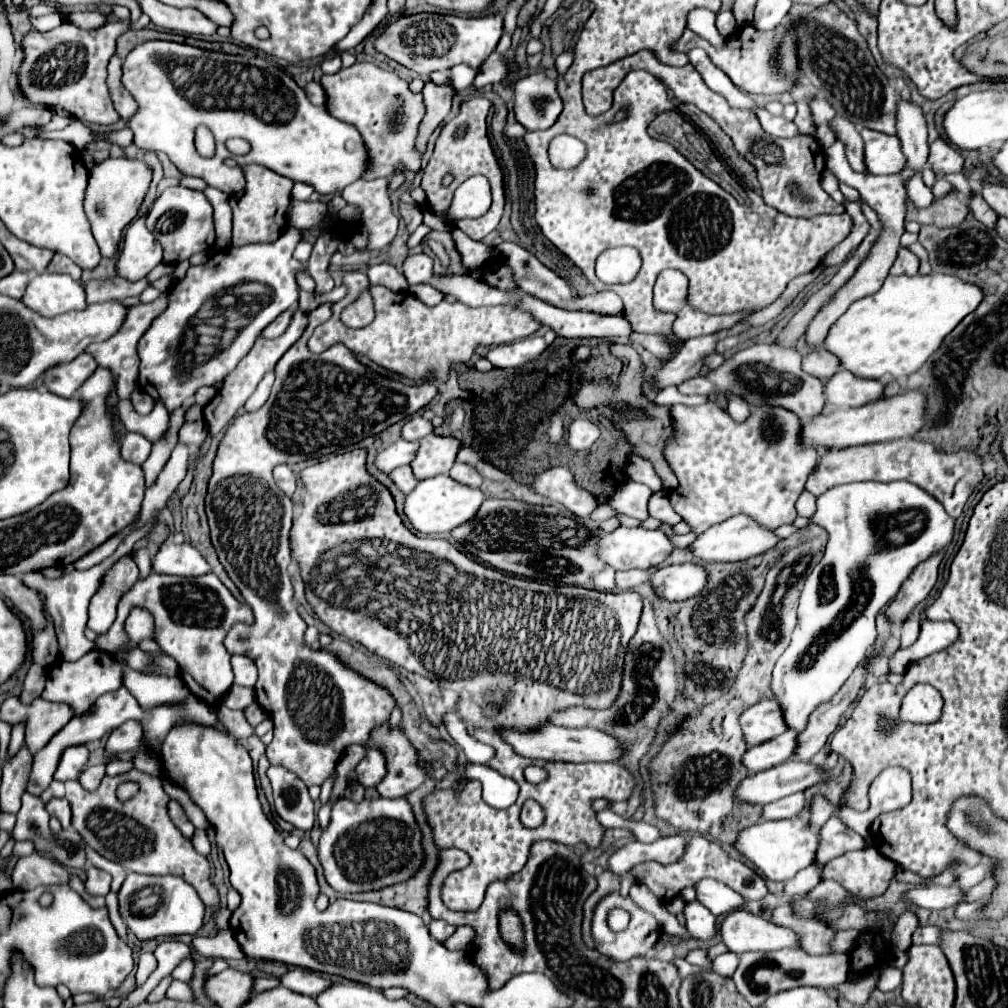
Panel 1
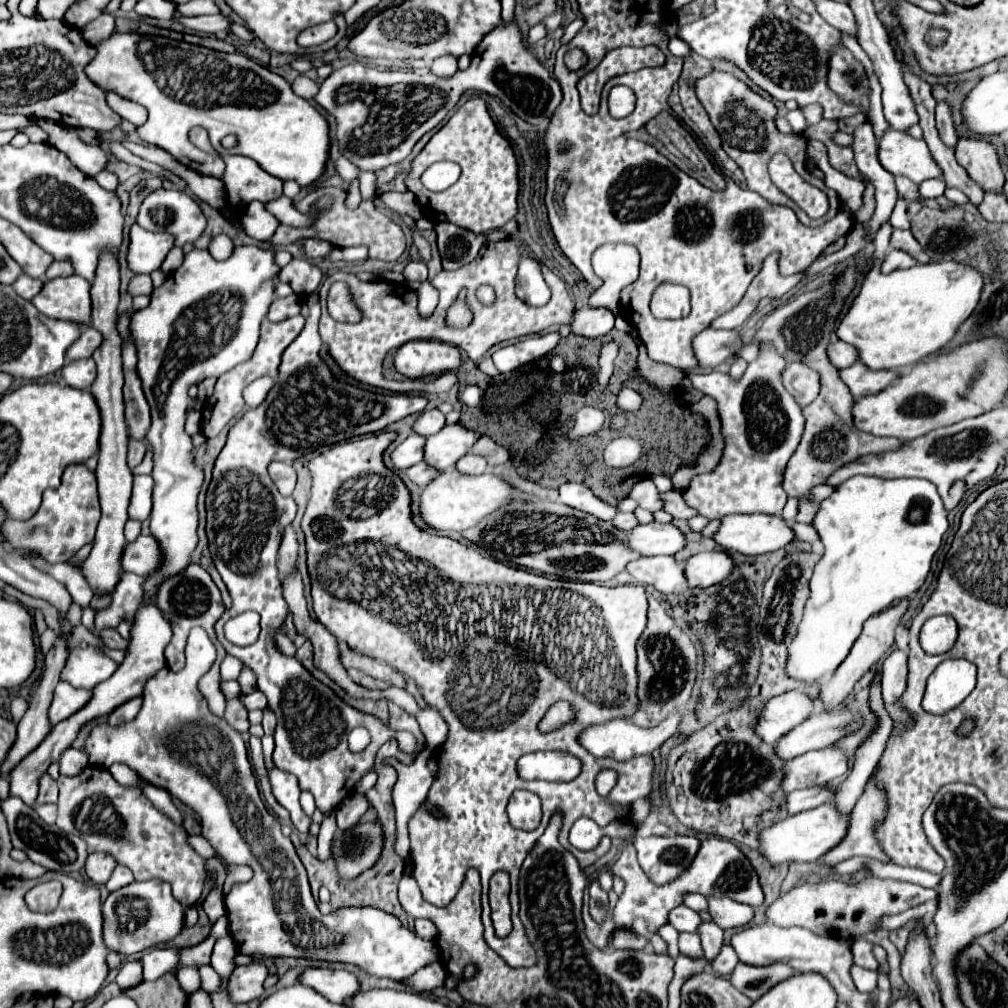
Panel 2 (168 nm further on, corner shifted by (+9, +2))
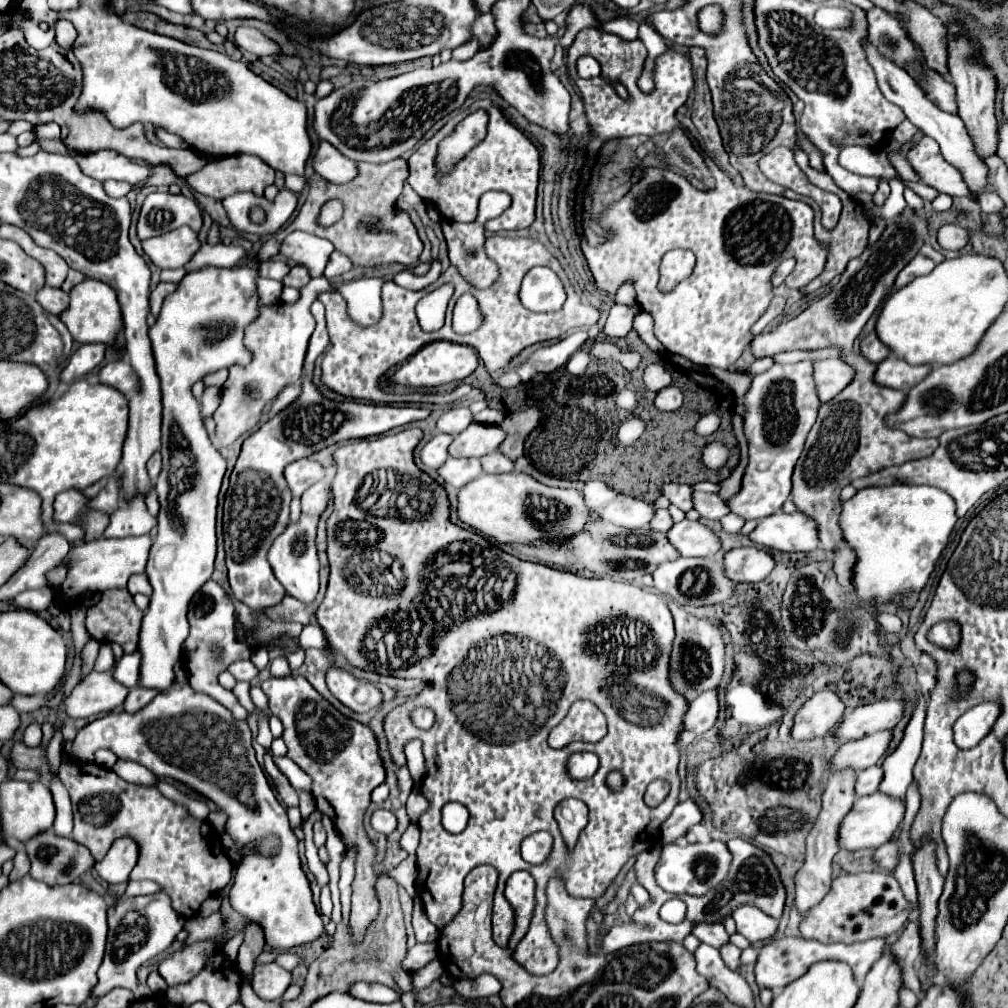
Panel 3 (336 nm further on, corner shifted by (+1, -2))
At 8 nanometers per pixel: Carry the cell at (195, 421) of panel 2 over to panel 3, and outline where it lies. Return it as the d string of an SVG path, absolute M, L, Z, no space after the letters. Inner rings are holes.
M207 386L203 396L201 396L201 412L203 412L203 418L205 416L211 416L217 406L219 406L219 400L221 400L221 388L219 386Z

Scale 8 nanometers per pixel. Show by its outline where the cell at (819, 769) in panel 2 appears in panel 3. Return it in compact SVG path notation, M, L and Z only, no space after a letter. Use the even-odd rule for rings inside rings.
M881 730L861 740L851 740L843 744L839 752L833 756L831 768L833 770L839 770L839 768L865 770L869 766L875 766L879 760L883 760L891 738L893 738L893 730Z

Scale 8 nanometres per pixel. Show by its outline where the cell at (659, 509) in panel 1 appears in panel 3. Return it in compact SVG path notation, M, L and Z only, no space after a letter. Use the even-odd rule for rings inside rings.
M695 492L693 496L695 500L695 510L699 510L699 514L703 518L711 518L711 520L719 520L725 514L729 514L729 506L725 500L721 500L717 494L705 494L705 492Z

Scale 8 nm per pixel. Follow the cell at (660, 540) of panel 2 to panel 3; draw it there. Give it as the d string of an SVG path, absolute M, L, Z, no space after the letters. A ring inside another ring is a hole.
M693 520L677 522L667 532L667 538L681 552L681 556L715 556L721 548L721 538L711 528Z

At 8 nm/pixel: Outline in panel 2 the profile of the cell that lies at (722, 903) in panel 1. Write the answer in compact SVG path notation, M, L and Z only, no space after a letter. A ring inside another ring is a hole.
M707 898L709 914L723 930L747 924L753 918L753 908L733 902L731 898Z

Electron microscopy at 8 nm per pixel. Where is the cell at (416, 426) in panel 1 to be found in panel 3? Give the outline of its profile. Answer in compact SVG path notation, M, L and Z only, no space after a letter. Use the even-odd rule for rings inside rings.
M455 406L455 408L449 408L437 422L437 428L439 432L445 432L445 434L459 434L461 430L465 430L469 424L473 422L473 412L467 408L467 406Z

